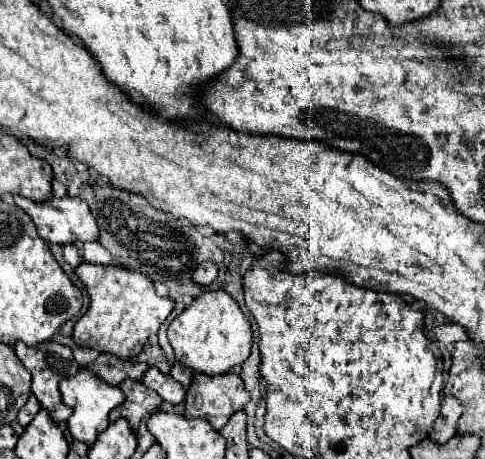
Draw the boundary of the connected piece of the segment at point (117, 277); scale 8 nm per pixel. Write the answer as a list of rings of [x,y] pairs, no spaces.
[[[81,263],[75,273],[91,299],[87,313],[77,321],[73,329],[73,339],[79,347],[113,353],[117,357],[131,357],[133,349],[137,347],[139,353],[149,337],[159,331],[161,323],[173,311],[173,301],[169,297],[159,297],[151,277],[141,271],[121,269],[117,265]]]

